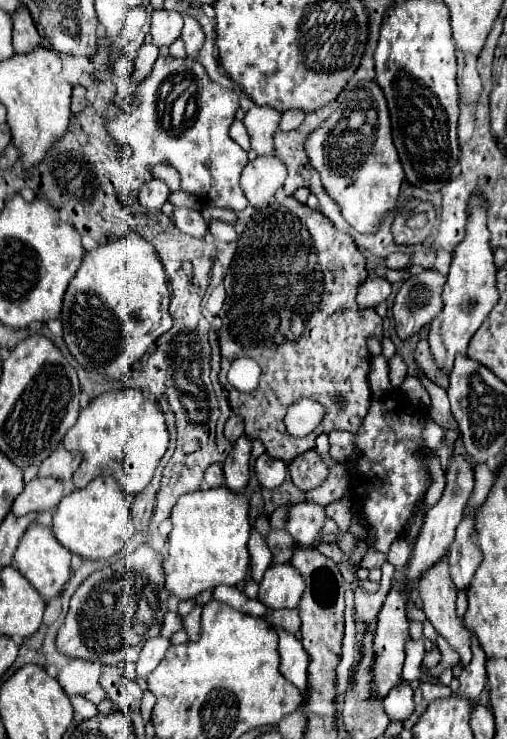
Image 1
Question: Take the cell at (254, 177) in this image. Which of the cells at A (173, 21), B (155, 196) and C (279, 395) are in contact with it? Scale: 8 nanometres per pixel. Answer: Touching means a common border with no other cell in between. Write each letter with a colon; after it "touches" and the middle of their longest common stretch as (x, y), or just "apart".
A: apart
B: apart
C: touches (265, 206)

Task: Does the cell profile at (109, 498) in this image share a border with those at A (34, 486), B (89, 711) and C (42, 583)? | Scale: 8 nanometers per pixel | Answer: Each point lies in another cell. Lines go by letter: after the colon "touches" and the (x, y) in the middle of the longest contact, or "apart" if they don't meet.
A: touches (58, 502)
B: apart
C: touches (58, 540)

